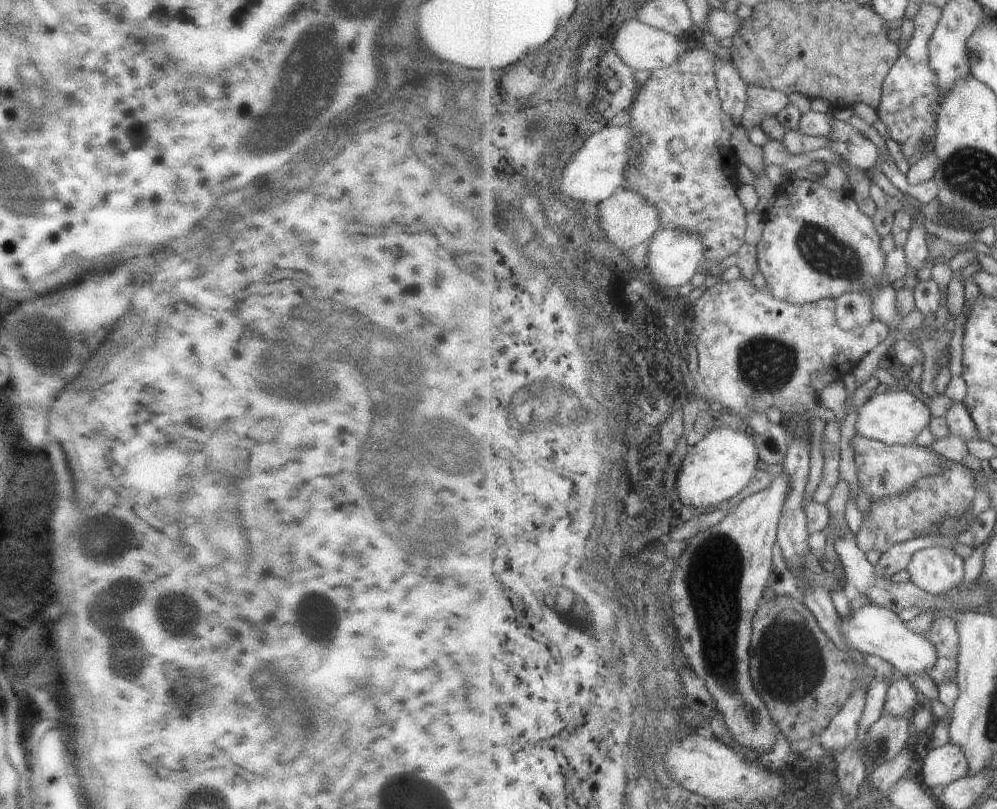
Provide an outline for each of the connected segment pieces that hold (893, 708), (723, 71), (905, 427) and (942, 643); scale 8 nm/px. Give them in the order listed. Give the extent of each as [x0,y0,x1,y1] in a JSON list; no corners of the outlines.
[[884,676,917,719],[716,59,749,118],[856,390,931,445],[923,617,960,685]]

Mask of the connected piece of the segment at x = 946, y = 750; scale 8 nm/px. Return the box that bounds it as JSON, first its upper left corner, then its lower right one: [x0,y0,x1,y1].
[921,742,969,788]

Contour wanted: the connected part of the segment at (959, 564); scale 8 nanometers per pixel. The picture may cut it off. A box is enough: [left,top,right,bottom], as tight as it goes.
[908,546,965,595]

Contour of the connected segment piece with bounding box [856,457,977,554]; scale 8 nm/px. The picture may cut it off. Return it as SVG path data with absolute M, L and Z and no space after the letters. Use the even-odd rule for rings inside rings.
M945 459L944 469L931 477L920 478L908 493L885 497L870 503L870 509L862 519L856 536L857 544L865 551L877 550L886 553L891 546L917 536L937 534L938 526L947 517L959 517L967 513L975 496L976 478L974 472L963 463Z

